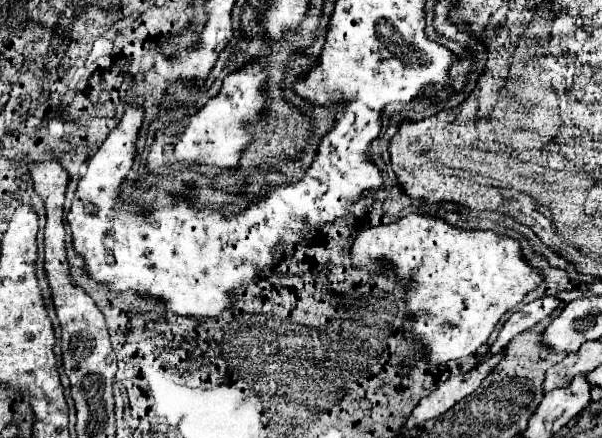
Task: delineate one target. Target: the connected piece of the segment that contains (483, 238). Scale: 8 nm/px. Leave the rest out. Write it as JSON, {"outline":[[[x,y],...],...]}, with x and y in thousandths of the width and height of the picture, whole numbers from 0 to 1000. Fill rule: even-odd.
{"outline":[[[693,482],[653,509],[603,523],[583,564],[583,582],[590,610],[603,610],[610,600],[620,600],[623,591],[650,596],[659,610],[656,623],[669,642],[679,642],[673,687],[679,696],[679,724],[686,724],[689,733],[676,737],[673,760],[683,788],[703,783],[709,792],[709,820],[716,829],[743,829],[749,820],[786,811],[812,774],[829,728],[842,710],[859,701],[879,664],[889,664],[902,646],[902,628],[882,600],[875,600],[859,546],[846,537],[826,537],[822,527],[776,527],[739,505],[736,495],[703,491]]]}

